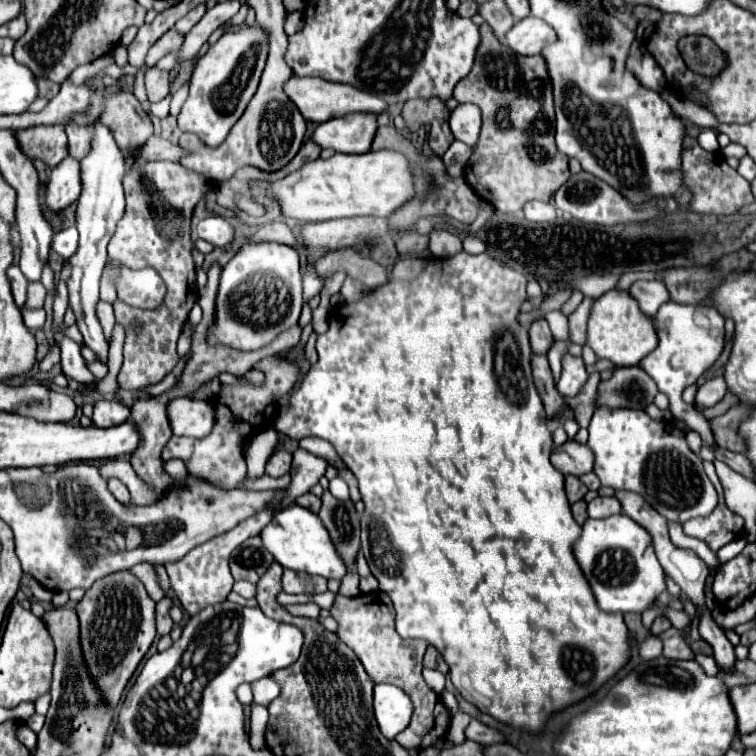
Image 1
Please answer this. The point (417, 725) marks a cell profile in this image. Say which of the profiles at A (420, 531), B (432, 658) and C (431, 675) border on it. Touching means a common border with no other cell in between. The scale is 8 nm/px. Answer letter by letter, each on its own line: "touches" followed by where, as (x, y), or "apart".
A: touches (395, 620)
B: touches (423, 657)
C: touches (427, 684)

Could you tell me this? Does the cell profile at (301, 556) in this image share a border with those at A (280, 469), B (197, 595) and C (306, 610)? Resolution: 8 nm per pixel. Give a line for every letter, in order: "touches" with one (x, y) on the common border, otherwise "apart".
A: apart
B: touches (267, 522)
C: apart

